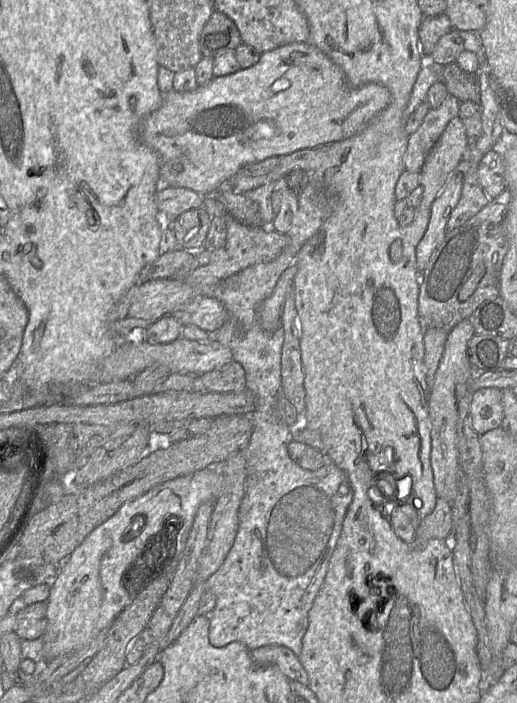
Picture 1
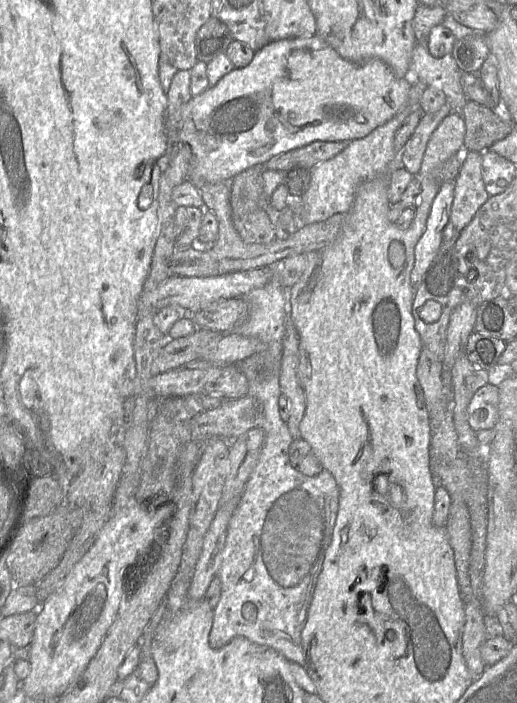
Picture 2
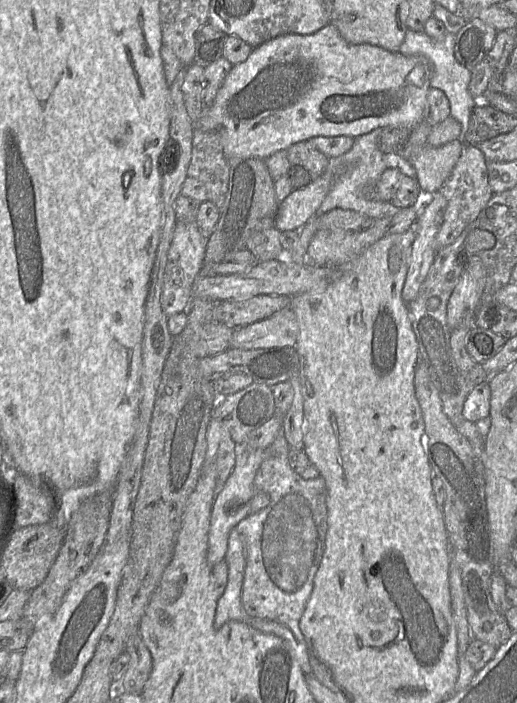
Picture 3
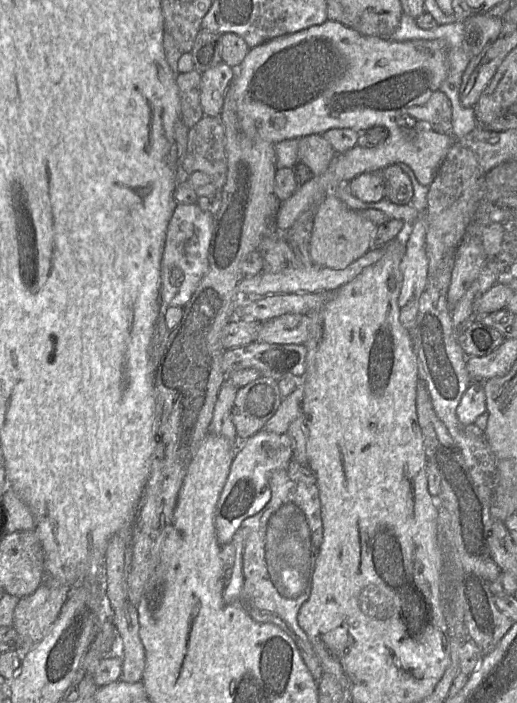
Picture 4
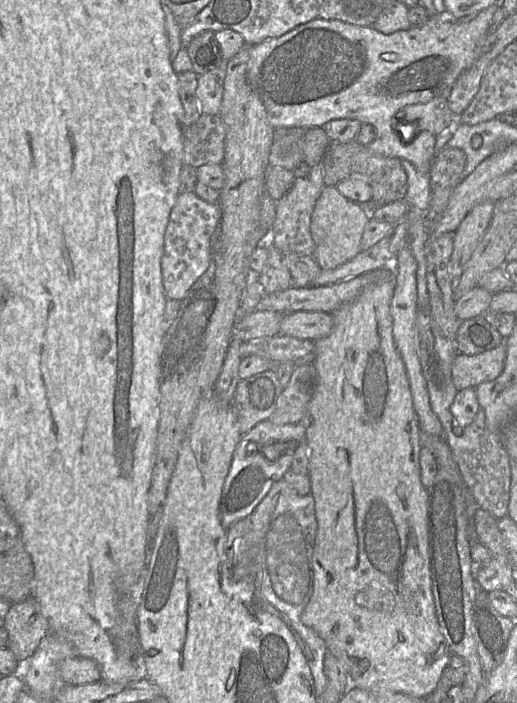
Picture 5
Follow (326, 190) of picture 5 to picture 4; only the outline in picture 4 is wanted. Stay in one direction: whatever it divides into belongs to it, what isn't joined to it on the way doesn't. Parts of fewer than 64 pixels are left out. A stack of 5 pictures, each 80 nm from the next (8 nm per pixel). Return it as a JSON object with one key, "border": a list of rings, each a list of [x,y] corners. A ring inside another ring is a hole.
{"border":[[[334,192],[328,193],[317,205],[308,244],[313,264],[332,269],[350,265],[372,248],[372,239],[376,229],[377,225],[363,218],[356,210],[347,207]]]}

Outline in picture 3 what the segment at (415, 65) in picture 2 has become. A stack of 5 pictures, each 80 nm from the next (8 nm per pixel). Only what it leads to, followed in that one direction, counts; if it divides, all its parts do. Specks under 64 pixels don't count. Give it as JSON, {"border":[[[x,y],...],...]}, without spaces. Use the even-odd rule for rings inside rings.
{"border":[[[408,29],[399,52],[406,55],[422,55],[428,58],[431,65],[431,88],[443,91],[449,101],[450,116],[457,120],[461,125],[460,139],[463,141],[463,135],[466,133],[473,108],[478,100],[474,99],[469,91],[469,82],[471,71],[460,64],[454,55],[456,35],[447,33],[444,38],[436,40],[430,38],[424,31],[416,32]]]}

